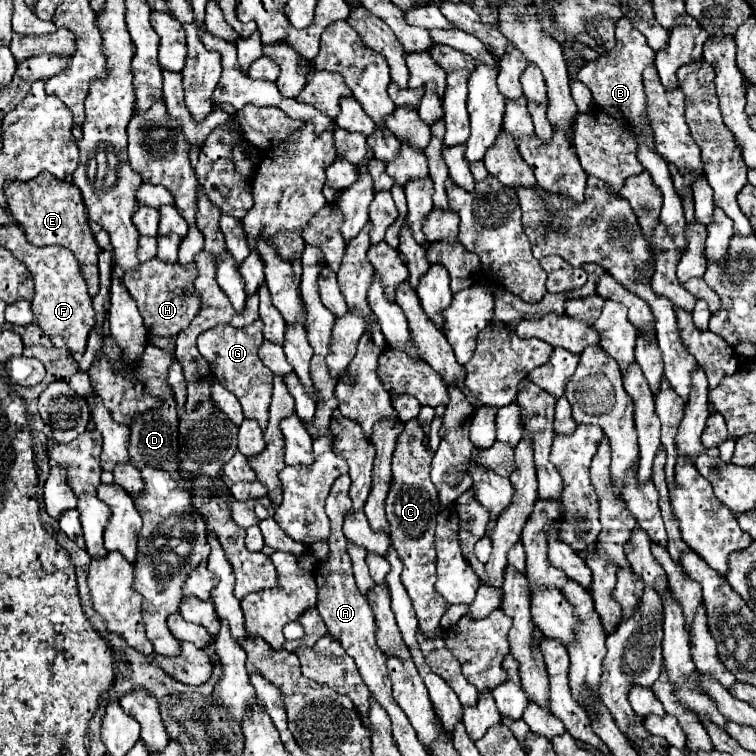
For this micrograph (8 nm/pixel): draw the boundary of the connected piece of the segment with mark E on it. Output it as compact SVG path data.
M40 172L28 182L6 182L4 196L8 200L12 216L24 226L26 238L34 246L64 246L72 250L80 262L80 270L88 284L88 294L98 294L98 244L88 226L86 206L80 196L80 190L70 180L58 180L50 172Z

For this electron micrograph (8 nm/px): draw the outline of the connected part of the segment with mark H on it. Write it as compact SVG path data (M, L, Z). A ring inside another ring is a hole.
M152 258L140 264L138 270L130 270L124 274L122 278L124 286L128 288L130 296L136 300L144 324L152 334L178 336L184 328L188 328L200 306L200 300L194 292L196 274L198 274L196 264L188 264L188 268L184 268L180 264L160 262L158 258Z

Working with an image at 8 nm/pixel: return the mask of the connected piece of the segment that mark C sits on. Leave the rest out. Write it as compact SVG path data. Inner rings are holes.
M410 420L404 424L396 440L396 450L392 456L392 486L386 498L386 518L390 524L390 540L394 550L398 552L404 570L402 570L402 584L414 604L420 630L426 636L436 636L438 622L448 610L446 600L434 590L436 582L436 550L434 550L434 528L436 528L436 514L438 514L438 494L430 480L430 462L432 450L424 446L424 430L420 428L418 420Z

